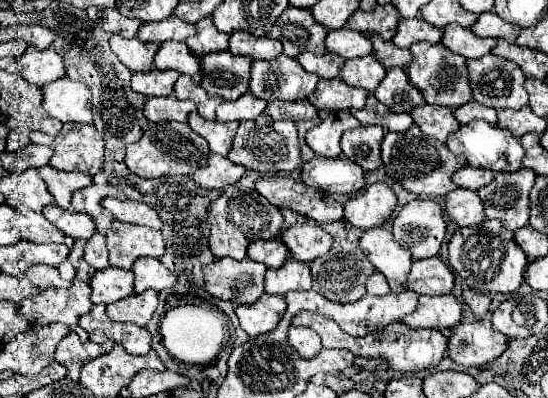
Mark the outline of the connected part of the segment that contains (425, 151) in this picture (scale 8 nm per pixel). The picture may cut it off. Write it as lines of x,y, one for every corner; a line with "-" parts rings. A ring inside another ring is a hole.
415,124
407,132
387,132
381,144
381,158
387,170
387,176
397,180
405,190
413,192
417,198
435,198
445,196
457,186
451,182
453,172
465,166
461,156
455,156
447,146
431,136
425,136

